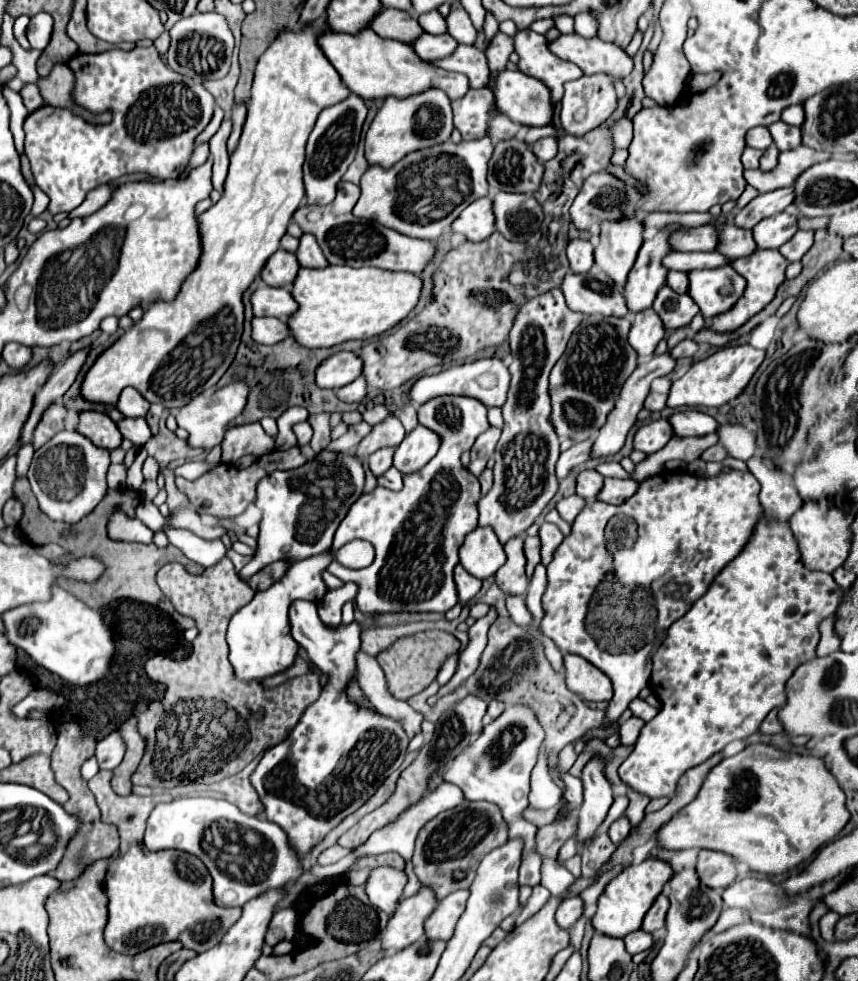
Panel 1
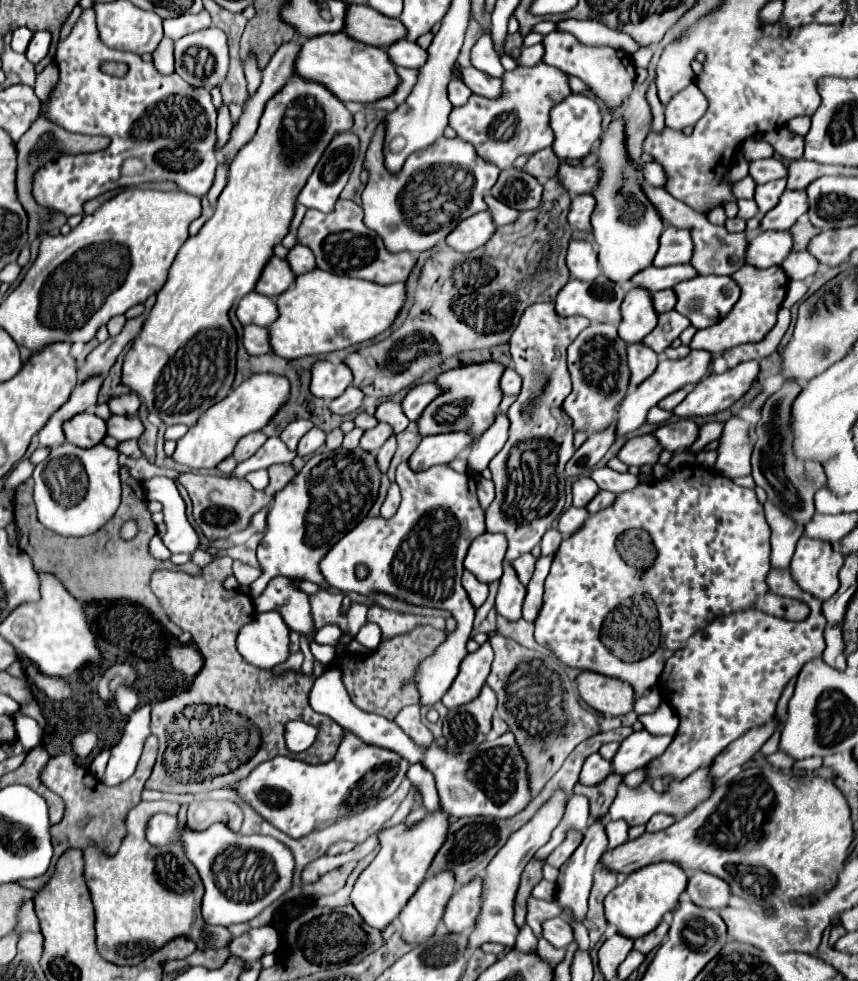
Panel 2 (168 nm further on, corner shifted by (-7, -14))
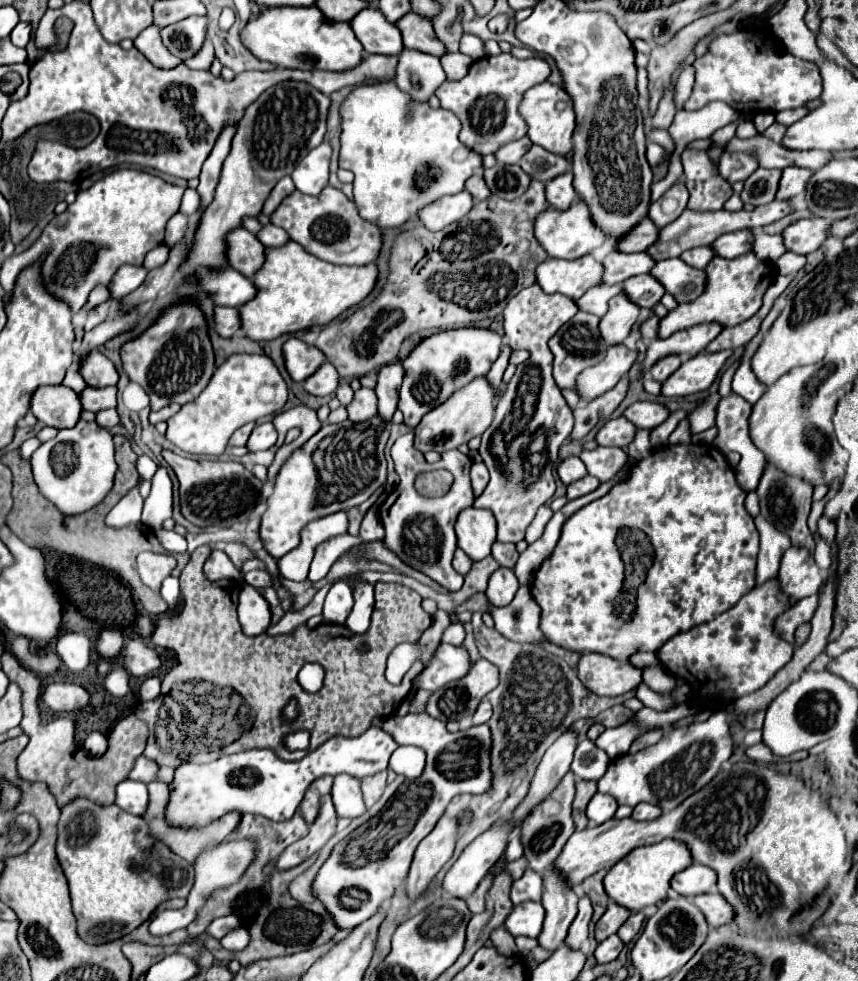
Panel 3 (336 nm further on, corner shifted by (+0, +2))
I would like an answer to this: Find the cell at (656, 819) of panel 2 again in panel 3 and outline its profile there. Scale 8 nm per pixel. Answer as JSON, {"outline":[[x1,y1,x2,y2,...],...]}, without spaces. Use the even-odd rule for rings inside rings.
{"outline":[[637,804,631,814,633,820,655,820,659,816,661,816,661,808,655,808,653,804]]}

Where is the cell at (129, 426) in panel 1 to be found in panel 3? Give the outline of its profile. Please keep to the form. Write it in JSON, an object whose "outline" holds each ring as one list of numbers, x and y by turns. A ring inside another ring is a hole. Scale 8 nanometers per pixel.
{"outline":[[87,386,79,394,79,400,81,400,81,406,85,410,99,412,99,410,117,406,117,396,115,394,117,394,115,386,105,386,105,388,91,388,91,386]]}

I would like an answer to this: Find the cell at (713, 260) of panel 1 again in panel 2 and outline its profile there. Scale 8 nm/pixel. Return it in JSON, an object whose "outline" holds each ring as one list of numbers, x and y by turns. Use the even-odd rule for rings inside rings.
{"outline":[[676,264,676,266,666,266,666,268,656,268,656,266,648,266,644,272,638,272,638,276,632,278,632,286,640,286,646,288,650,292,658,292,658,290,666,290,666,288,674,288,676,284,684,282,684,280,692,280,696,278,696,270,692,264]]}

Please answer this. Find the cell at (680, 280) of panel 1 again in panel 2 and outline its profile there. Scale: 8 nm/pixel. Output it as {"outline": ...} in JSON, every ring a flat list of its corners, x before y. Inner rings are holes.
{"outline":[[660,290,656,294,652,294,652,300,654,300,654,306,656,306,656,312,668,312,676,306,676,296,672,290]]}

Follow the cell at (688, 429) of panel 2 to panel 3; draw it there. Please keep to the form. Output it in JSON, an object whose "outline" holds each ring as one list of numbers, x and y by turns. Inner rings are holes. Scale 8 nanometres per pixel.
{"outline":[[635,402,623,412,623,416,637,428,655,428,667,420,669,410,655,402]]}

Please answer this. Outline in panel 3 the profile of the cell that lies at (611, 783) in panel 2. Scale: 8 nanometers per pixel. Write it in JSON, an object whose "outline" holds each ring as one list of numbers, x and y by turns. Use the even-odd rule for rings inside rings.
{"outline":[[577,780,577,794,573,800,573,820,575,820,577,830,585,830,589,824,589,820,585,816,585,808,587,808,587,802,591,800,591,796,595,792,597,792,597,782]]}

